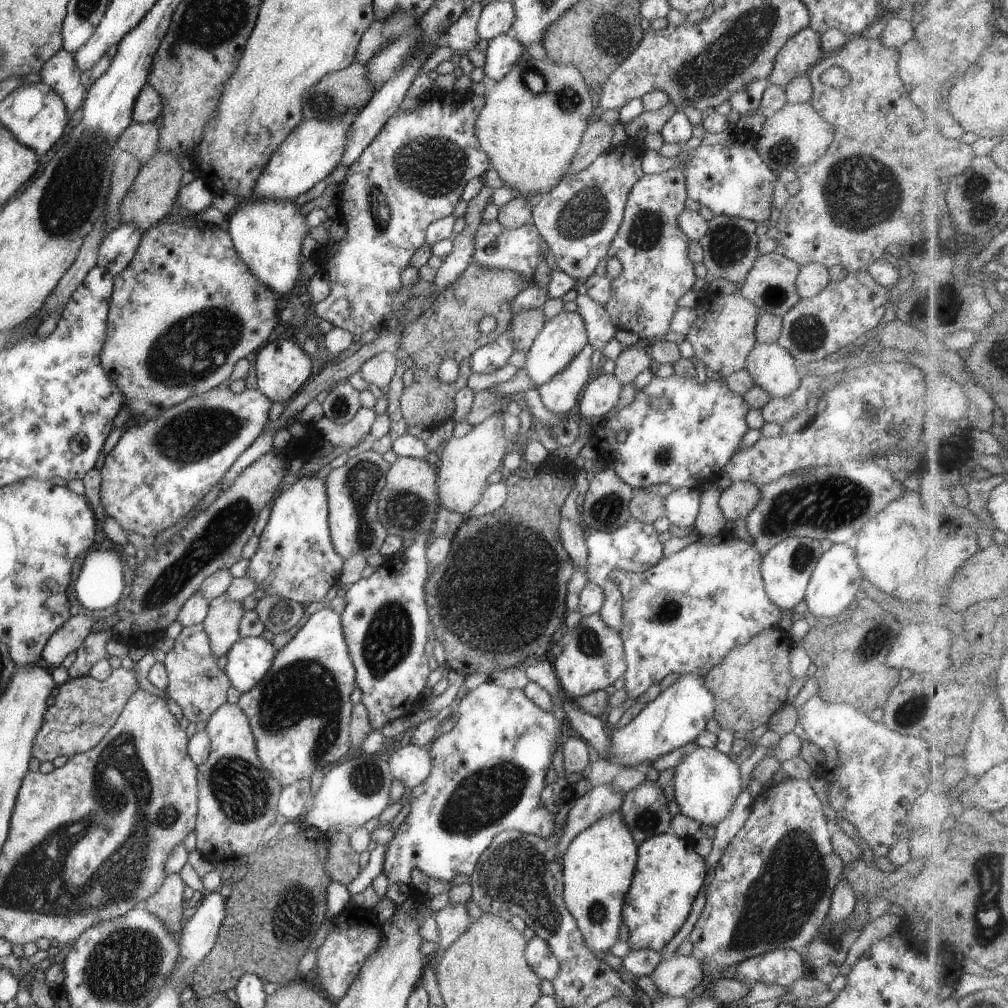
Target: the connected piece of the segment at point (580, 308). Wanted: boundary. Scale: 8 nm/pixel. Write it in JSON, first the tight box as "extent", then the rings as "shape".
{"extent":[572,295,617,349],"shape":[[[577,295],[572,302],[577,307],[576,312],[582,317],[586,329],[586,343],[591,344],[593,349],[603,349],[617,330],[607,312],[586,295]]]}

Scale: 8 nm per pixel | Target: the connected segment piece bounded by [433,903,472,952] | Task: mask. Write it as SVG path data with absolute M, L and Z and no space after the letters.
M465 903L445 906L433 915L437 923L440 952L445 951L471 923L472 918L466 914Z

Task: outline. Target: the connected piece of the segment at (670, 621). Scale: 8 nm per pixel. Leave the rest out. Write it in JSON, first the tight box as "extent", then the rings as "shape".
{"extent":[611,530,781,699],"shape":[[[727,530],[715,537],[699,536],[698,540],[687,544],[679,552],[671,554],[666,558],[661,558],[655,565],[647,568],[641,573],[623,573],[622,571],[612,571],[611,576],[618,587],[622,597],[620,638],[622,641],[623,657],[625,669],[620,678],[623,680],[623,688],[627,699],[637,699],[651,684],[659,683],[667,674],[676,673],[678,676],[684,673],[699,673],[703,676],[718,664],[727,652],[731,649],[745,644],[749,638],[756,636],[759,632],[767,628],[778,626],[781,610],[771,603],[766,596],[763,580],[760,576],[760,563],[762,556],[752,550],[750,543],[738,540]]]}

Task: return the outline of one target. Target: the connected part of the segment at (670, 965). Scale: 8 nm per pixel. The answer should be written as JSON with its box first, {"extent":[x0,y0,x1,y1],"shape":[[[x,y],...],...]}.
{"extent":[648,955,703,997],"shape":[[[674,955],[670,960],[661,962],[648,975],[654,990],[663,997],[685,997],[703,978],[697,956]]]}

